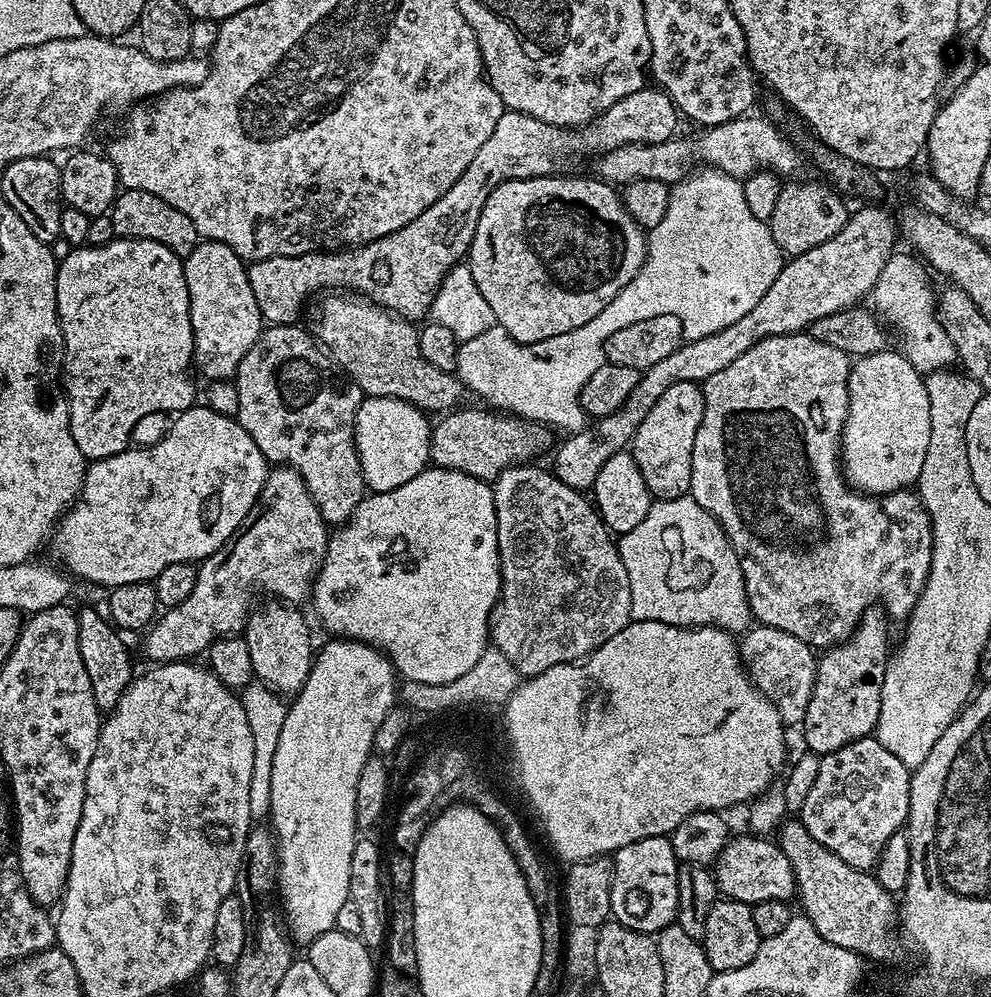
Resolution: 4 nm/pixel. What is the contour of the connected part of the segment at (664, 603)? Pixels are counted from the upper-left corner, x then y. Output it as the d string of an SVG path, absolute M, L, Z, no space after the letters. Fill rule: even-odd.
M691 495L653 502L646 518L642 518L634 530L619 537L618 547L622 566L626 566L626 574L630 578L632 620L666 622L679 628L711 626L733 634L745 633L753 623L736 551L730 546L719 522L702 510L702 506L698 506Z

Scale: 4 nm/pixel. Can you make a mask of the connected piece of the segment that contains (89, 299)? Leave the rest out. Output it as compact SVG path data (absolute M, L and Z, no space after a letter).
M117 238L109 244L93 244L76 246L65 260L59 261L56 270L56 314L58 317L59 335L64 335L64 388L68 391L66 411L70 418L70 434L74 434L74 442L78 442L78 450L82 450L85 461L110 458L114 454L129 447L134 426L146 414L165 412L179 414L197 403L196 388L188 377L188 364L194 360L194 334L190 326L190 298L186 290L184 277L184 261L170 250L170 246L162 246L162 242L149 240L125 240Z

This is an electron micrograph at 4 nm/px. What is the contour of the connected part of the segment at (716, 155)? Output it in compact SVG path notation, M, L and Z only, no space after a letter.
M745 114L739 120L711 125L700 136L696 148L707 163L726 174L743 178L757 170L771 170L781 177L787 176L800 164L800 152L767 120L757 114Z

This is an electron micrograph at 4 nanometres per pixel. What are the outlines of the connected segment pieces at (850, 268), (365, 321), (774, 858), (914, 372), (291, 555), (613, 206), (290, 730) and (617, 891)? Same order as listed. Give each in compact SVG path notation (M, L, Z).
M860 208L857 212L855 209L849 215L846 226L842 226L842 230L838 230L838 234L830 238L830 242L822 242L822 246L814 246L814 250L806 250L802 254L791 257L778 274L778 278L774 278L774 286L770 286L770 290L762 294L762 300L748 314L738 318L734 326L726 326L726 330L718 330L718 334L706 334L706 338L681 344L678 350L674 350L660 362L654 362L654 366L641 371L638 386L630 390L630 398L626 398L626 402L622 402L622 406L618 406L614 414L593 419L581 432L573 432L567 438L561 439L564 441L561 442L560 449L558 449L559 444L555 449L557 452L554 474L566 486L577 490L591 489L598 478L598 470L602 470L603 463L614 453L623 452L631 445L642 418L646 418L646 414L650 412L650 406L654 406L654 402L658 402L658 398L662 398L662 394L666 394L666 390L674 386L674 382L700 384L714 374L718 374L718 370L724 370L726 366L730 366L730 362L734 362L738 354L742 354L766 336L785 336L791 332L804 332L812 322L817 322L818 318L826 318L827 315L859 305L863 301L860 299L863 296L865 299L878 282L878 274L882 274L882 266L886 266L886 262L897 247L896 240L898 241L898 224L893 213L891 216L884 208Z
M330 292L307 309L306 320L307 316L308 331L331 353L363 395L394 397L430 414L451 411L466 396L458 376L432 366L422 356L417 327L369 298L359 293Z
M755 834L743 835L733 835L716 859L714 879L717 889L727 899L743 904L754 905L767 900L791 901L796 896L796 879L790 866L790 858L786 858L779 843L771 839Z
M883 350L878 353L870 353L867 356L859 357L848 369L848 413L844 429L840 435L840 462L844 479L851 487L865 494L883 494L885 492L898 492L908 490L919 481L922 474L922 462L926 462L926 450L930 446L930 398L926 398L926 386L924 376L899 350Z
M273 467L250 514L246 514L236 535L219 552L199 561L194 590L190 590L190 598L186 598L186 602L178 606L167 609L143 633L145 654L156 664L170 664L191 661L199 652L200 655L207 653L211 644L221 637L243 633L245 623L254 611L254 605L257 603L256 595L259 592L272 592L268 594L281 602L307 601L312 595L312 584L324 561L329 535L329 525L324 523L314 498L310 498L306 482L302 482L300 475L290 467Z
M564 174L535 176L525 180L507 180L499 184L490 194L490 198L486 198L486 206L482 206L482 214L478 218L472 244L468 247L466 265L474 276L475 285L486 298L487 305L493 310L496 324L505 328L510 338L523 344L542 342L542 338L554 338L554 334L566 334L566 330L578 330L578 326L586 326L586 322L590 322L590 318L599 314L606 307L606 302L614 299L624 289L626 282L630 282L630 278L638 274L644 256L648 253L645 229L641 228L640 223L632 217L630 210L626 210L621 193L613 185L606 184L599 178L587 180L584 176L560 175Z
M332 638L329 641L321 652L319 649L315 653L302 690L287 705L270 777L270 827L278 861L274 881L280 887L280 900L284 903L282 920L286 931L301 946L333 931L342 902L350 898L350 858L358 839L354 814L358 774L362 774L362 766L373 755L375 731L398 700L398 673L379 648L361 640Z
M668 836L642 838L638 842L630 842L630 846L622 846L611 857L612 885L610 886L610 906L615 923L626 926L630 930L658 934L666 926L676 923L678 906L678 874L681 863L676 859L674 846Z

